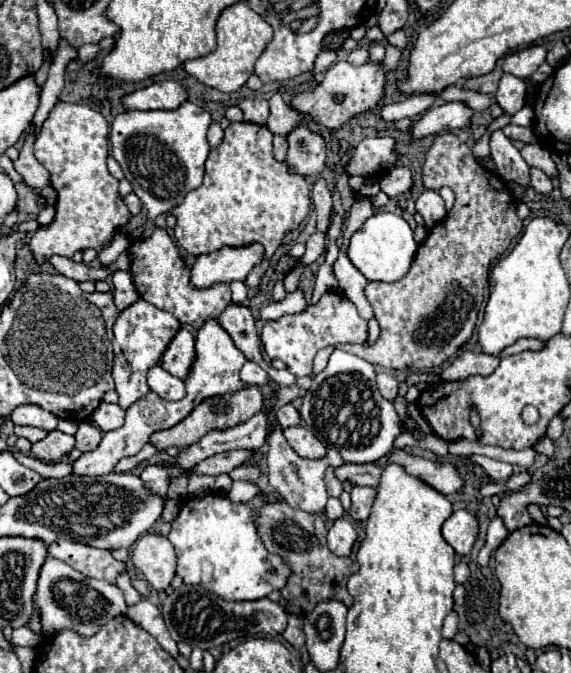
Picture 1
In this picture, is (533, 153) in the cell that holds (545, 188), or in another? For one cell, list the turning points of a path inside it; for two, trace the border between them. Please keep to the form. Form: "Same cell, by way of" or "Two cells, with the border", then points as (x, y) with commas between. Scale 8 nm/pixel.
Two cells, with the border (530, 167), (539, 168), (539, 170), (543, 170), (543, 172), (545, 172), (545, 174), (547, 174), (547, 176), (550, 177)

